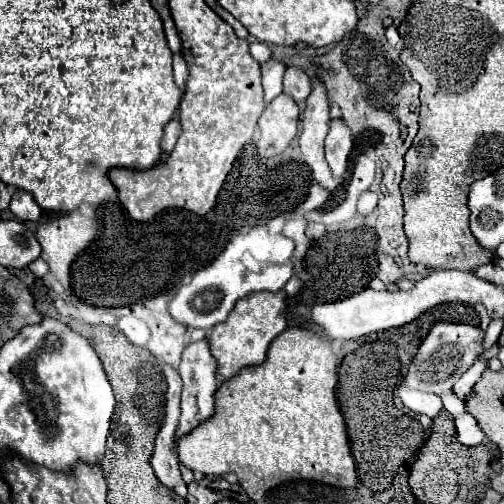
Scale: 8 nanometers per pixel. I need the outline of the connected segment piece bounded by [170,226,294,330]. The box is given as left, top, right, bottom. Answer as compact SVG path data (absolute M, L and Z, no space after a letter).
M254 226L250 232L234 236L212 264L198 270L192 280L178 290L176 298L170 302L170 314L188 328L210 330L214 324L228 318L240 298L254 292L282 290L294 274L292 252L294 242L284 234L270 234L266 226Z

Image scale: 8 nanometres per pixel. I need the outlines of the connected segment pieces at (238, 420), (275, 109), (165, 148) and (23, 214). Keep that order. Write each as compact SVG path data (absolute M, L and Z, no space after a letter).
M288 328L270 344L264 364L240 370L228 384L224 382L216 390L216 414L178 442L180 462L192 472L210 478L234 474L254 502L270 488L290 480L312 480L336 488L354 488L358 481L356 464L350 454L344 418L336 406L338 366L340 360L326 338L312 330Z
M286 94L276 96L264 108L258 120L260 150L264 150L268 158L282 154L298 132L298 120L300 120L300 110L296 102L290 100L290 96Z
M174 118L174 120L170 120L170 122L166 124L166 128L164 128L164 136L162 136L162 142L160 142L162 152L170 154L172 148L174 148L174 144L176 144L176 138L178 138L178 136L180 136L180 122L178 122L178 118Z
M24 190L14 192L12 202L10 202L10 212L20 220L38 220L40 214L42 214L42 210L38 208L36 200Z

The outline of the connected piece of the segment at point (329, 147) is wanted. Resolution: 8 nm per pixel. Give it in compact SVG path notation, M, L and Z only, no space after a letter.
M330 120L330 132L326 136L326 162L334 176L342 176L346 172L352 146L354 136L344 120Z

